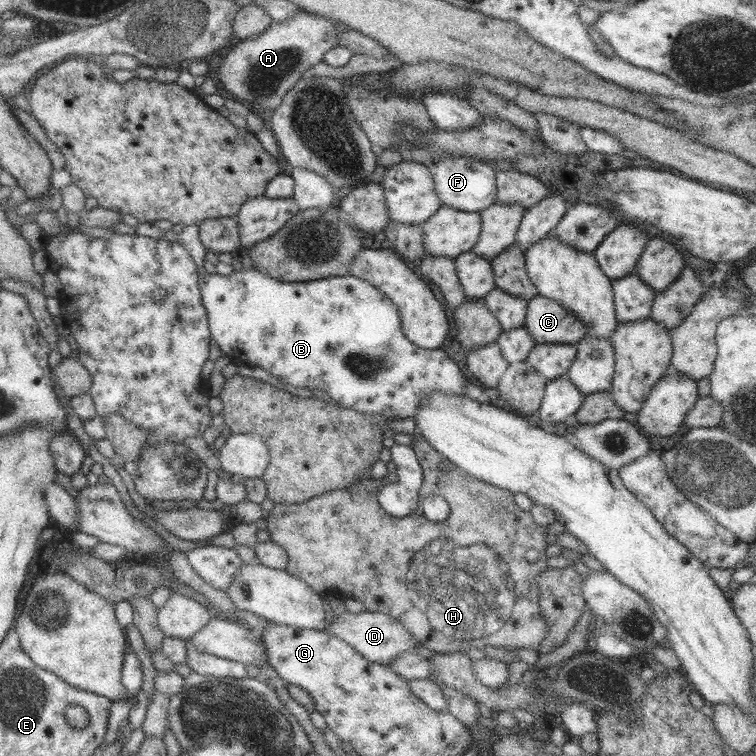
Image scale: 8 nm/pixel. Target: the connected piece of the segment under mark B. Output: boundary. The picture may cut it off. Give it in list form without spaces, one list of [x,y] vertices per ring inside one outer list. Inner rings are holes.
[[[199,226],[185,227],[177,241],[190,254],[200,273],[199,286],[209,315],[210,338],[236,366],[259,366],[292,386],[324,390],[342,407],[366,414],[414,418],[420,401],[428,399],[432,391],[468,397],[465,387],[470,381],[456,361],[450,360],[442,350],[423,349],[412,344],[402,331],[398,307],[370,281],[348,274],[306,283],[286,282],[252,266],[234,271],[229,277],[211,275],[205,270],[207,249],[199,238]]]

